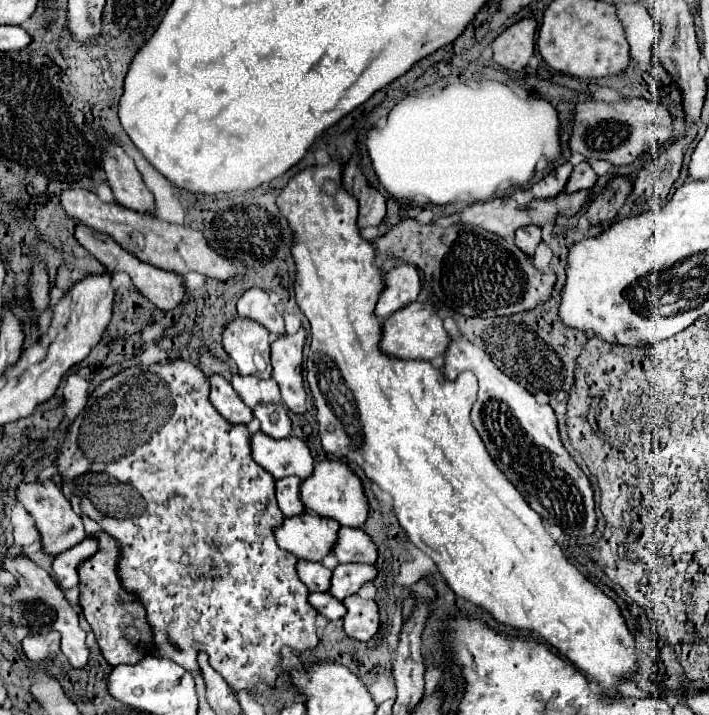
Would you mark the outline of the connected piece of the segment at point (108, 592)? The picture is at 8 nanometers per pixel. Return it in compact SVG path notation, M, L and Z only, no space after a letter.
M95 532L93 538L99 540L99 550L79 566L81 612L87 618L91 630L97 638L103 658L111 666L137 664L147 654L143 650L135 650L137 648L135 636L141 634L143 646L149 646L149 630L147 630L149 626L145 624L145 610L141 608L141 604L137 604L137 600L133 600L133 596L129 596L121 588L121 584L117 580L117 570L115 570L117 568L117 542L105 532Z

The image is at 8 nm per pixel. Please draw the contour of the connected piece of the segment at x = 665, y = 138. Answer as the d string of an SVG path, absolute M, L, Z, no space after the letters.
M629 98L623 102L581 102L575 108L573 136L569 140L571 152L579 152L585 158L601 158L615 166L627 166L641 154L665 148L673 142L671 114L665 106L647 102L643 98Z

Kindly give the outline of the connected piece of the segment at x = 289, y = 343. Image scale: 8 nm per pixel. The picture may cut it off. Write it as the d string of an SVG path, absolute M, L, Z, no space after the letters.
M301 328L293 336L281 336L271 344L273 378L281 388L281 398L295 414L307 412L307 392L303 386L303 344L305 330Z

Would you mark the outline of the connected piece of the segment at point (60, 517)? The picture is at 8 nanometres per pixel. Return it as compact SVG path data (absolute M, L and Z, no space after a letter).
M49 480L49 482L33 482L33 484L25 484L21 482L19 484L19 490L17 490L17 500L19 504L33 516L33 522L35 522L35 528L41 536L41 550L43 554L47 556L57 556L73 546L77 546L87 534L83 530L83 522L81 522L81 516L77 516L73 510L71 510L71 504L67 502L67 498L63 496L61 488Z

